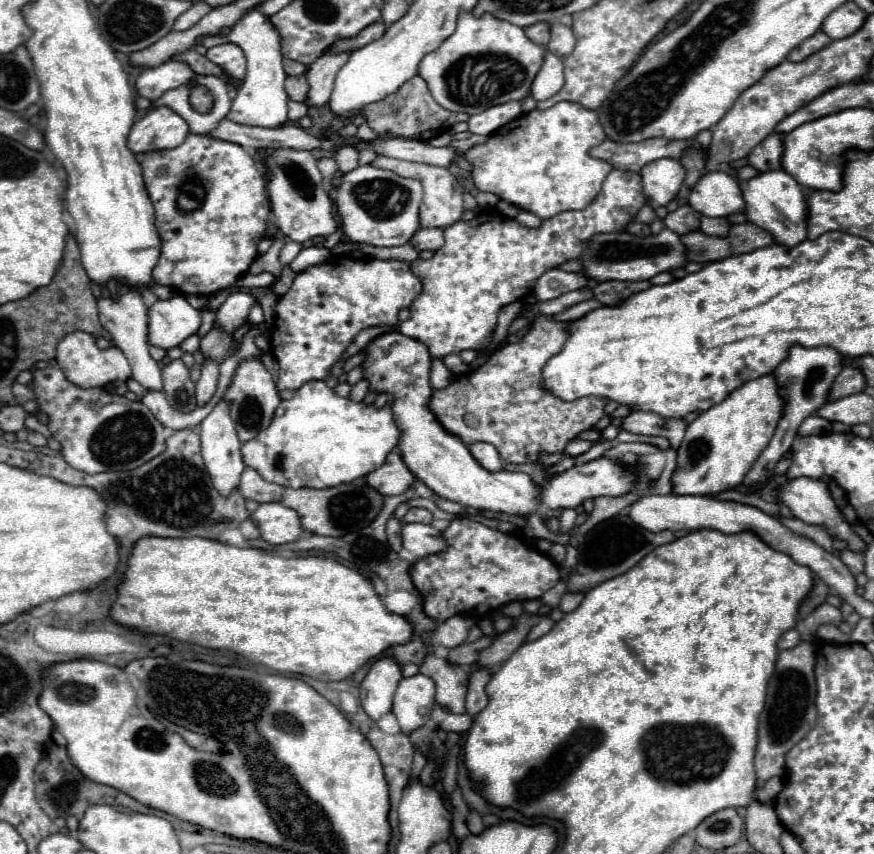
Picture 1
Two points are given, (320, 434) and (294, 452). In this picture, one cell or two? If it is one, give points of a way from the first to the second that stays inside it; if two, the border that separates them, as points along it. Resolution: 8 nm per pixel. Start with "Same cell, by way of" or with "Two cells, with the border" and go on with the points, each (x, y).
Same cell, by way of (309, 449)

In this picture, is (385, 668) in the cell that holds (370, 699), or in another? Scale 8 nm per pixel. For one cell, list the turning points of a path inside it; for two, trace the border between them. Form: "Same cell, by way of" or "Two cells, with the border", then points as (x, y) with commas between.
Same cell, by way of (379, 703)

